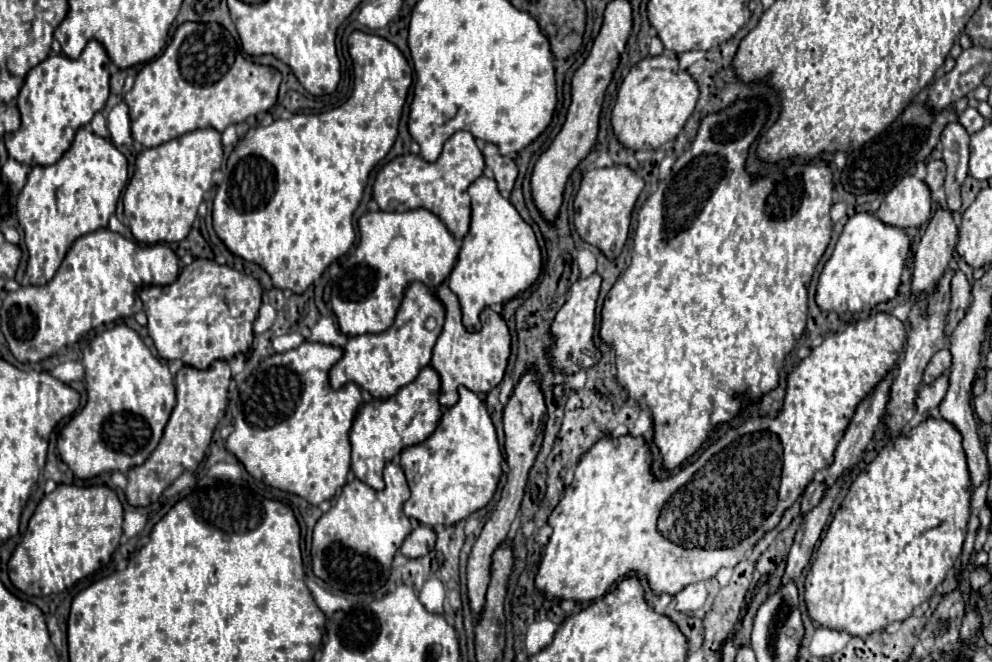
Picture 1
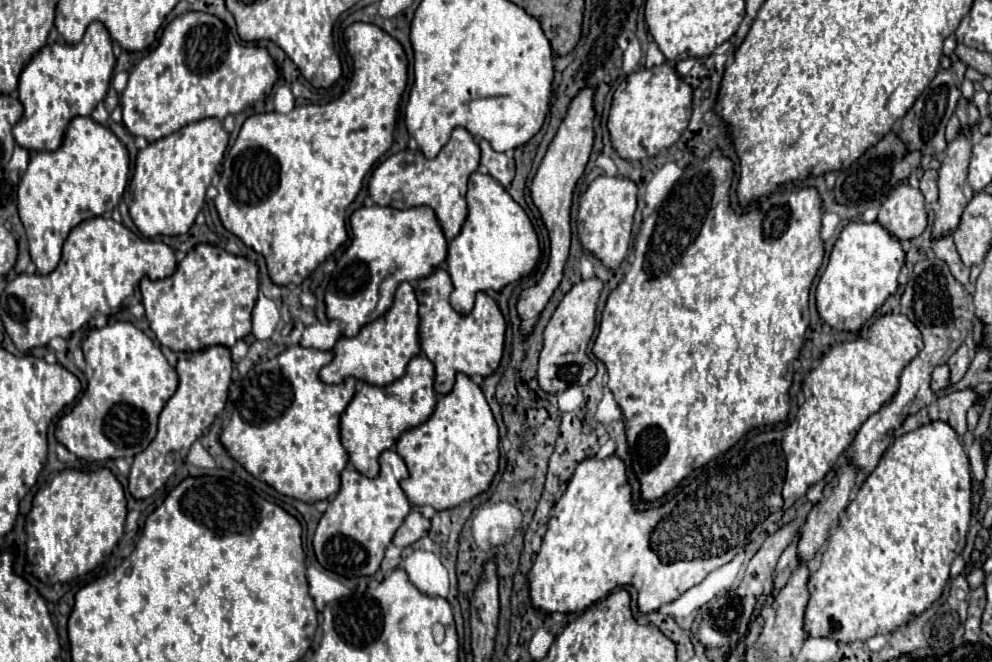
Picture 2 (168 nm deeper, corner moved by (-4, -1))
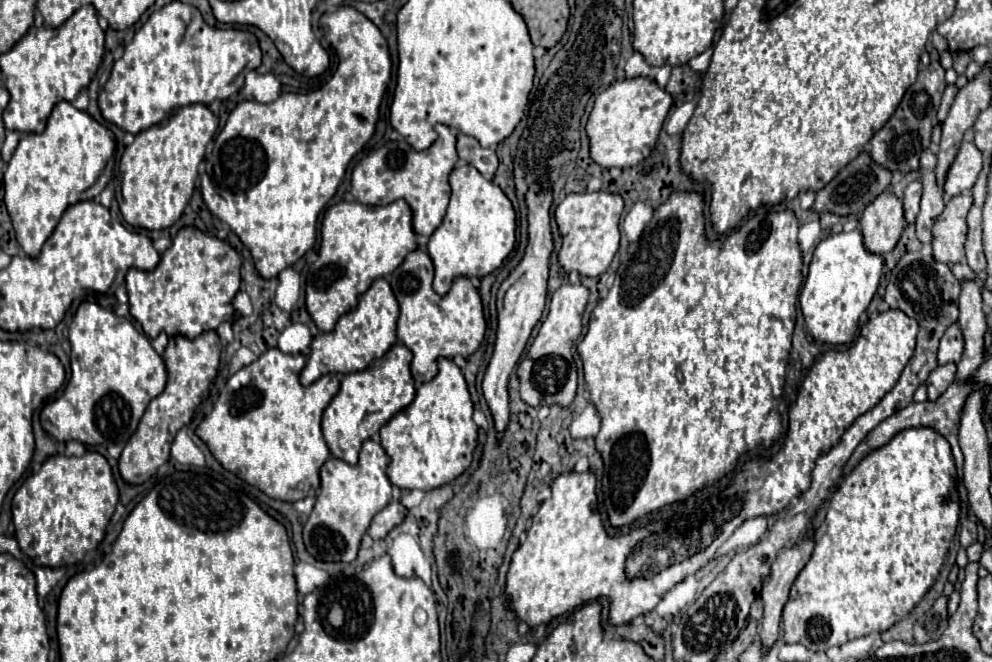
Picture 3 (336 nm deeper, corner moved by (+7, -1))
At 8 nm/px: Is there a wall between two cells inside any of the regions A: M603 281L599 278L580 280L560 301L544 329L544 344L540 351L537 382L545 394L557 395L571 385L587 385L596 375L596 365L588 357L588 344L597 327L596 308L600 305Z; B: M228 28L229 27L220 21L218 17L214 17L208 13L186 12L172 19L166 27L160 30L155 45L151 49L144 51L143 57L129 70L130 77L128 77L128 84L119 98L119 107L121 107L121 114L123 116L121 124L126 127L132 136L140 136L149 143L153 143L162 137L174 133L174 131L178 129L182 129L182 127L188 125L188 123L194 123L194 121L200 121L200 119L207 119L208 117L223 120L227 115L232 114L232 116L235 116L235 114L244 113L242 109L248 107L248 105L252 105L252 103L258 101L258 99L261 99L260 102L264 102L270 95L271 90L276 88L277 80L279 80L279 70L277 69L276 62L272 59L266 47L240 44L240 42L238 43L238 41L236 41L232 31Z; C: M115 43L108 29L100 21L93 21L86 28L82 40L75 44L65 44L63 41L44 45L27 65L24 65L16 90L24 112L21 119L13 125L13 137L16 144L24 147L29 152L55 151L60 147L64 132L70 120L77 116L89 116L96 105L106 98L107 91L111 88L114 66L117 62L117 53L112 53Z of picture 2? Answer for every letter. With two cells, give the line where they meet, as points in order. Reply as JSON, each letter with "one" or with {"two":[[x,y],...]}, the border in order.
{"A":"one","B":"one","C":"one"}

